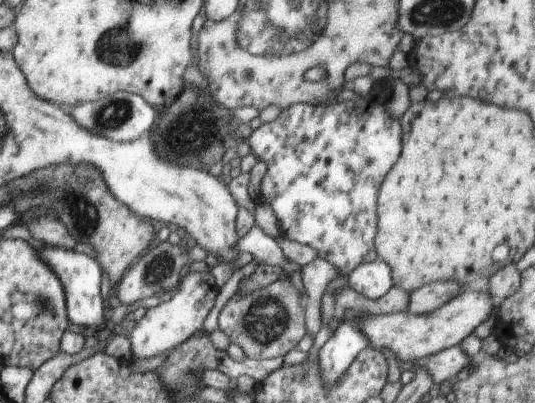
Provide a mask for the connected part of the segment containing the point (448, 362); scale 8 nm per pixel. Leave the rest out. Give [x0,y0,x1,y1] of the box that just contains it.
[419,344,471,384]

